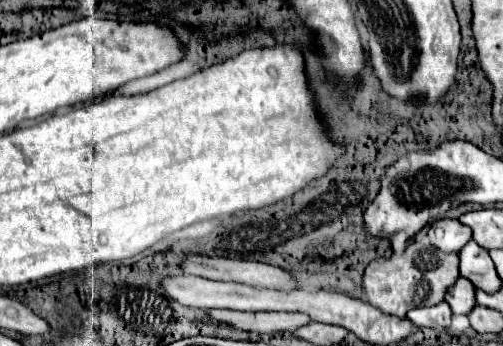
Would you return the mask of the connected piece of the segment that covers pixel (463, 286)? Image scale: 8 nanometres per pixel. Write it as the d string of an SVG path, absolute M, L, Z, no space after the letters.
M457 277L457 281L447 289L445 301L449 303L455 315L467 315L475 307L475 287L465 277Z

